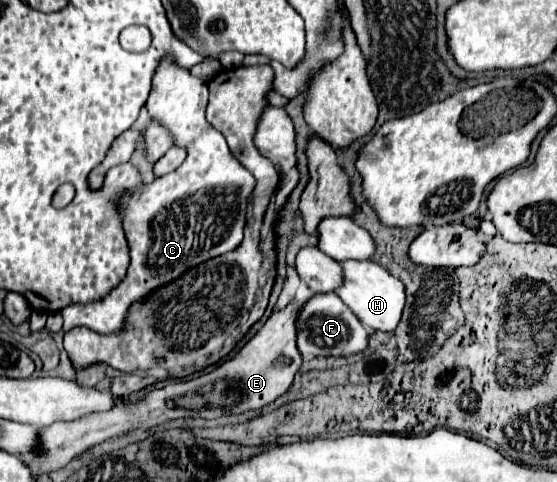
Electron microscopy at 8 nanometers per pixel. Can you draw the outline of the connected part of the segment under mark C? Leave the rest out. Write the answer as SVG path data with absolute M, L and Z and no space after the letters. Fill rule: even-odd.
M170 55L162 57L152 77L152 91L146 107L152 119L158 119L170 129L176 137L176 145L188 149L188 157L177 170L158 177L154 183L123 193L124 231L130 245L128 275L100 303L64 307L62 317L66 333L74 327L88 327L102 335L124 331L128 311L136 301L146 301L152 289L168 285L168 281L184 275L190 267L236 249L244 239L246 209L254 179L232 155L224 135L206 121L206 103L208 83L176 65ZM214 189L220 189L220 197L198 197ZM176 207L178 215L164 215L168 209L174 211Z

